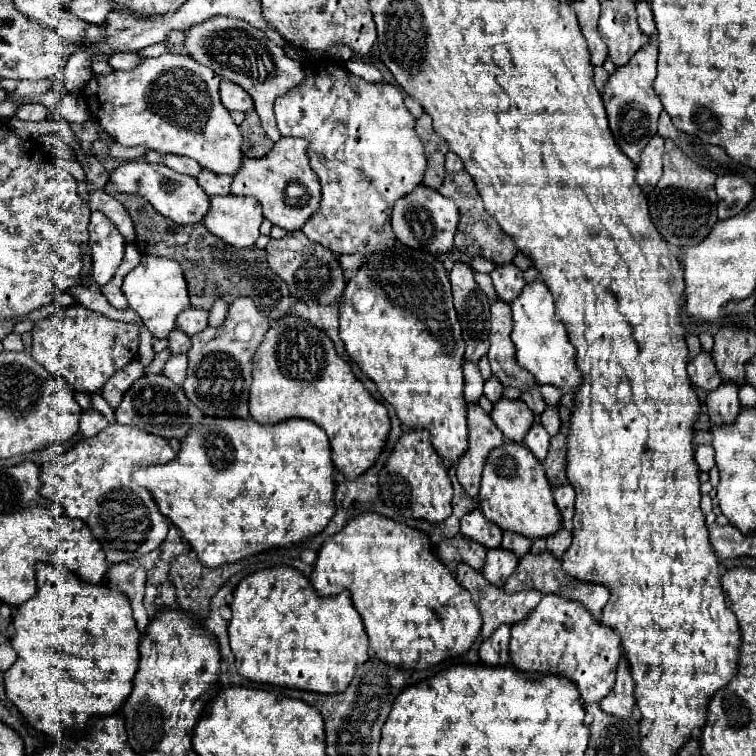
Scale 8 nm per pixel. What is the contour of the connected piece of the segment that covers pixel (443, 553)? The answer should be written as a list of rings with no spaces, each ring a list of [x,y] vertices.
[[[464,536],[442,540],[442,544],[438,546],[438,558],[444,564],[464,562],[470,568],[474,568],[476,572],[482,570],[484,562],[486,562],[486,552],[488,550],[482,544],[476,544],[472,540],[466,540]]]

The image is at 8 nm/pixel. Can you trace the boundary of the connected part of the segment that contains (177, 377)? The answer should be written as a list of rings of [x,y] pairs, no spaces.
[[[184,354],[178,356],[170,356],[170,360],[166,362],[164,374],[178,386],[182,386],[184,378],[186,378],[186,368],[188,368],[188,358]]]

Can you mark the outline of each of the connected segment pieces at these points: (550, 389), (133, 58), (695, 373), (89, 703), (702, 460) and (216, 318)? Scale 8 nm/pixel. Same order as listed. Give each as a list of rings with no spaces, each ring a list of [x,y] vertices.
[[[540,386],[540,392],[542,392],[542,398],[548,406],[558,406],[560,404],[560,398],[562,398],[562,390],[556,388],[556,386]]]
[[[118,52],[118,54],[108,56],[108,64],[114,70],[130,70],[130,68],[136,68],[140,64],[140,56],[130,54],[130,52]]]
[[[700,352],[692,362],[688,362],[688,378],[694,388],[704,392],[712,392],[722,382],[712,356],[706,352]]]
[[[46,562],[36,566],[36,584],[36,596],[16,608],[12,618],[16,634],[10,644],[18,660],[6,672],[6,696],[38,732],[49,737],[58,737],[66,730],[84,732],[94,716],[116,714],[130,696],[140,660],[140,632],[136,630],[130,602],[118,590],[104,584],[88,584],[70,570]]]
[[[696,446],[694,448],[694,458],[696,458],[696,464],[702,472],[708,472],[712,466],[716,466],[712,446]]]
[[[216,300],[216,304],[210,310],[210,324],[214,324],[214,326],[222,324],[222,320],[226,318],[226,312],[228,312],[226,302],[224,300]]]

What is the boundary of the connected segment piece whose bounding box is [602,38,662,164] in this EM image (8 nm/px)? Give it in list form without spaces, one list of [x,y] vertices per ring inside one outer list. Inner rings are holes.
[[[652,38],[642,52],[636,52],[624,68],[616,68],[616,72],[610,76],[606,90],[602,94],[608,124],[612,130],[612,136],[618,144],[618,148],[634,162],[638,164],[642,148],[650,142],[650,138],[656,134],[658,116],[662,112],[662,102],[658,94],[654,92],[654,78],[656,78],[656,58],[658,58],[658,44],[656,38]]]

